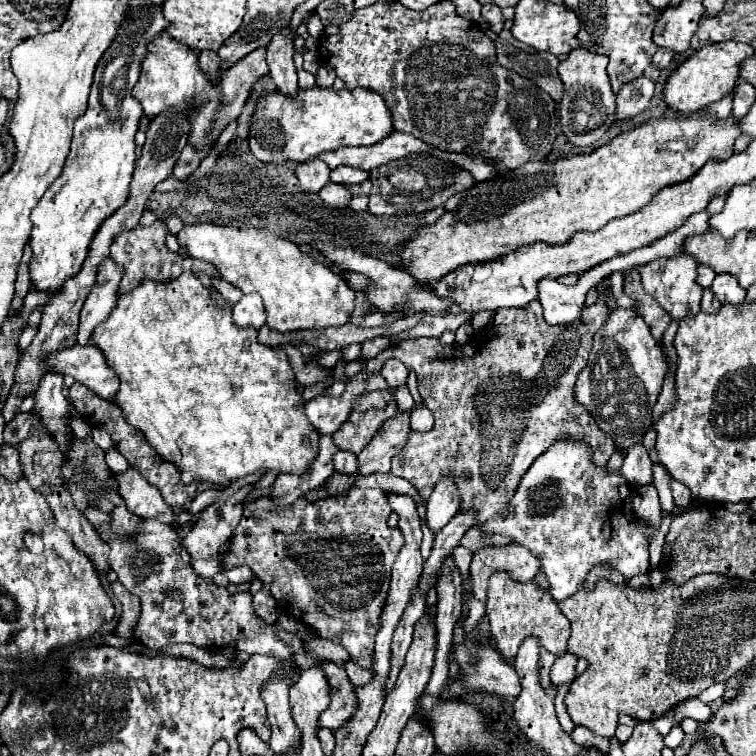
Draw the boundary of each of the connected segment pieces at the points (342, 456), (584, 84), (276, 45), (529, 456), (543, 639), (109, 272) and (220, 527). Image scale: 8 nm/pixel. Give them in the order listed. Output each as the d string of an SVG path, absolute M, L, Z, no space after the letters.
M339 450L335 456L333 456L333 464L335 464L335 470L337 472L345 472L345 474L353 474L357 472L359 464L357 464L357 456L353 452L345 452L345 450Z
M583 48L569 52L569 58L559 64L559 78L563 82L563 98L559 102L561 132L567 142L585 148L597 142L615 124L615 94L611 92L607 76L607 56L591 54Z
M289 22L267 44L267 64L271 68L271 76L277 84L277 90L287 96L295 96L295 92L299 90L297 70L293 66L293 54L295 54L293 38L295 38L295 32L291 30L291 22Z
M605 298L597 300L589 308L583 308L583 316L573 324L567 324L563 328L557 326L557 332L555 326L545 321L538 300L529 302L523 308L503 308L497 310L497 318L487 332L471 336L465 344L453 342L449 346L443 346L439 338L415 338L405 340L403 344L399 342L395 348L389 348L373 359L361 360L361 372L355 378L351 378L343 396L317 396L315 400L305 404L305 414L321 434L333 434L337 428L341 428L341 424L353 410L353 400L367 392L365 381L369 374L380 372L387 359L397 358L407 368L419 368L417 384L421 388L423 402L435 416L435 426L431 432L421 434L421 444L407 444L403 448L403 454L393 458L391 474L409 480L419 490L423 500L431 496L437 480L451 474L453 482L459 486L461 492L461 512L475 510L477 524L485 524L485 520L491 520L493 516L505 516L505 508L509 506L509 500L513 498L513 492L521 482L521 476L529 470L529 464L533 464L537 456L549 450L549 444L555 444L557 440L585 440L585 444L589 444L593 450L593 462L601 466L605 466L607 460L613 456L613 440L599 430L589 412L581 408L573 398L573 386L579 372L587 366L593 336L605 324L605 320Z
M495 572L489 580L485 614L489 618L489 632L495 642L495 648L503 656L503 660L511 666L513 666L513 660L517 656L521 642L529 636L535 636L539 644L555 656L563 656L567 652L569 620L561 616L549 592L539 590L533 580L527 584L519 584L519 582L513 582L507 572Z
M105 258L99 264L97 282L95 282L95 286L93 286L91 294L87 296L83 310L81 310L77 344L81 344L81 346L91 344L93 328L97 324L101 324L103 320L107 320L107 316L111 314L111 310L115 306L115 294L117 294L121 276L123 276L123 268L117 266L111 258Z
M245 486L241 490L237 490L233 496L229 496L225 502L215 502L211 506L207 506L203 512L201 512L201 518L199 522L195 524L195 528L183 538L183 546L189 550L191 554L191 562L193 562L193 568L195 572L201 576L201 578L213 578L217 574L217 550L221 544L225 544L225 540L229 538L229 534L235 530L235 526L239 524L239 518L241 518L241 508L247 500L247 496L253 492L255 488L253 486Z

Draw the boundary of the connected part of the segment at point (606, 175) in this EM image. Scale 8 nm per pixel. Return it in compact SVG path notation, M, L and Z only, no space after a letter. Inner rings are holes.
M697 112L679 120L649 120L591 154L557 162L527 162L517 172L467 190L453 212L445 212L435 224L419 228L401 246L397 268L409 270L419 284L429 284L465 262L499 260L535 242L565 244L575 232L595 232L613 218L641 210L657 190L669 182L689 180L709 160L729 158L739 134L735 116L713 118ZM635 140L643 140L643 146Z

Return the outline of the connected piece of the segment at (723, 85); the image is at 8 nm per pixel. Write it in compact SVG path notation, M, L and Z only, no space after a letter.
M739 42L707 44L699 48L693 56L689 56L671 72L663 90L663 102L671 110L677 110L683 114L707 108L709 104L721 100L725 94L729 94L735 88L739 78L739 64L751 54L753 54L753 48L749 44L739 44Z

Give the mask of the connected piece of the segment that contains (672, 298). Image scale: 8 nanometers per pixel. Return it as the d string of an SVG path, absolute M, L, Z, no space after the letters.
M681 252L681 254L673 256L673 258L653 260L653 262L645 264L645 266L641 266L639 274L641 274L643 290L647 294L651 294L661 304L661 308L667 310L667 314L671 318L681 320L681 318L687 318L687 316L695 316L699 312L703 290L695 282L697 260L693 260L693 256L689 256L687 252Z

